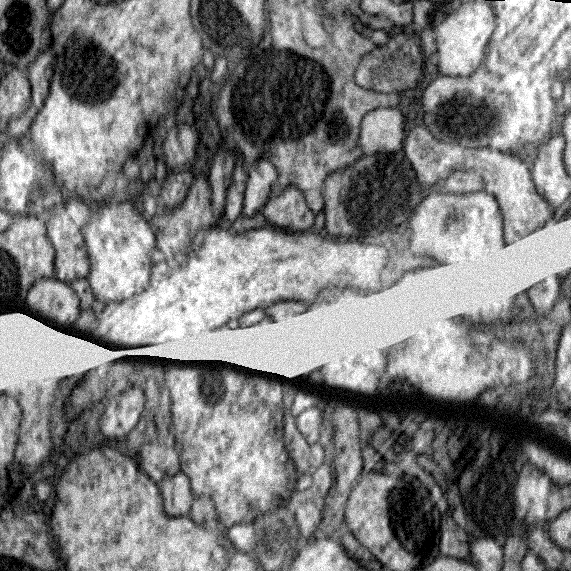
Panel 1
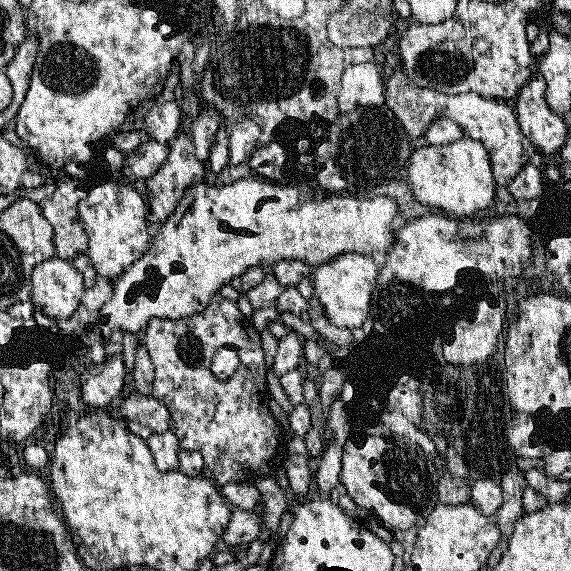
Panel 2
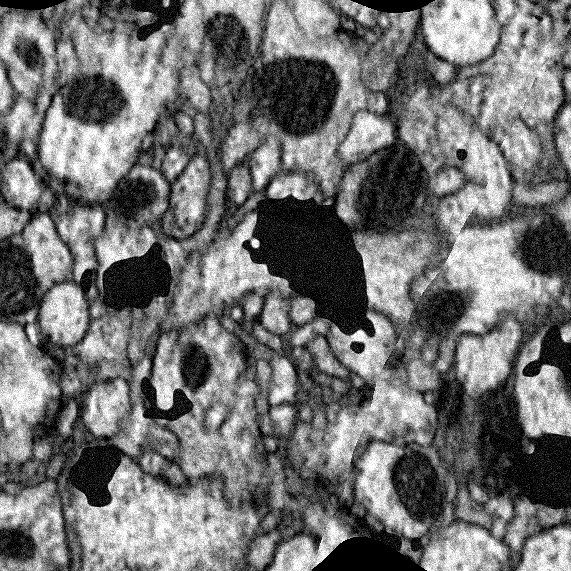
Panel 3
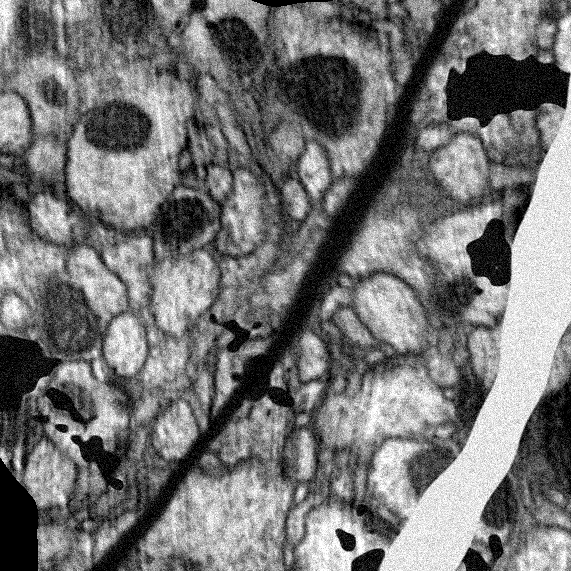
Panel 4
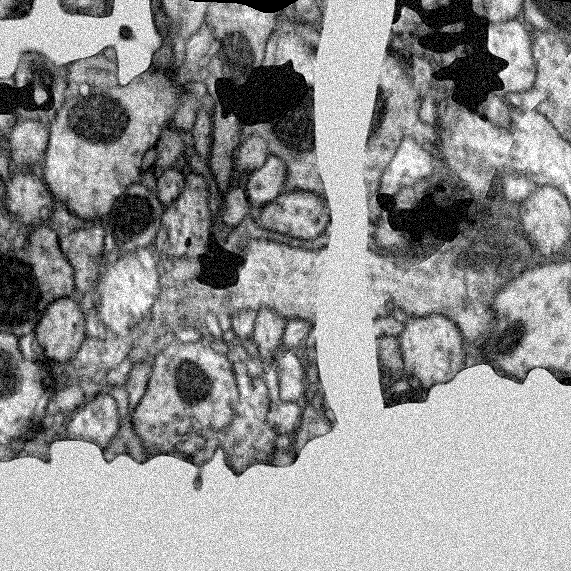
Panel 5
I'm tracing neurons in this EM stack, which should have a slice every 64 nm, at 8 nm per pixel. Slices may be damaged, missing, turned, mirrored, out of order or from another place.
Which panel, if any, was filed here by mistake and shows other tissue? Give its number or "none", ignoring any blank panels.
none

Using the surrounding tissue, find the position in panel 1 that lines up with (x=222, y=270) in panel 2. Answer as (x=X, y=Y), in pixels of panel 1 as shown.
(x=220, y=311)

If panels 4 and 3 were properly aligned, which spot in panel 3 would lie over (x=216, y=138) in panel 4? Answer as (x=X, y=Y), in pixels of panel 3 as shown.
(x=183, y=124)

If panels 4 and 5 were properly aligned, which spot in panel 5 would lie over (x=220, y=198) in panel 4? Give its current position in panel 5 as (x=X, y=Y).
(x=166, y=199)

